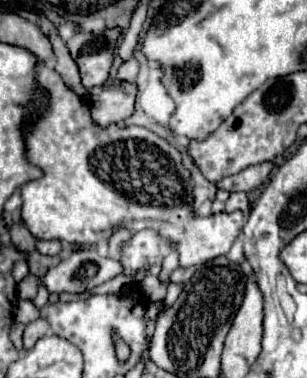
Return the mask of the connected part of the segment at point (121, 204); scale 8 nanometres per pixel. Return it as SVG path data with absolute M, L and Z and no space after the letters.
M37 67L35 81L47 95L47 105L37 119L29 119L23 129L23 141L27 161L39 167L43 177L21 187L21 215L33 237L59 239L67 243L97 243L109 239L111 233L119 227L127 227L129 231L153 227L161 233L161 237L175 243L173 247L179 251L181 267L203 265L231 249L235 237L245 225L245 215L237 211L229 215L219 213L211 217L195 217L191 213L191 199L185 191L185 179L189 179L189 171L183 169L181 155L173 145L145 127L109 125L107 129L101 129L93 125L89 105L71 89L67 89L61 77L49 67Z

